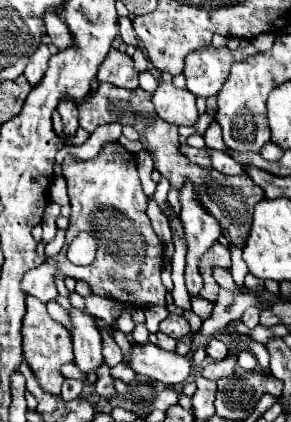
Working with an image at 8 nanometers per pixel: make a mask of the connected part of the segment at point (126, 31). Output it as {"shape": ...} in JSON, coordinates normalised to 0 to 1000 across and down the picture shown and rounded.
{"shape":[[[409,40],[405,57],[419,95],[436,107],[481,109],[481,97],[474,97],[450,47],[440,40]]]}

